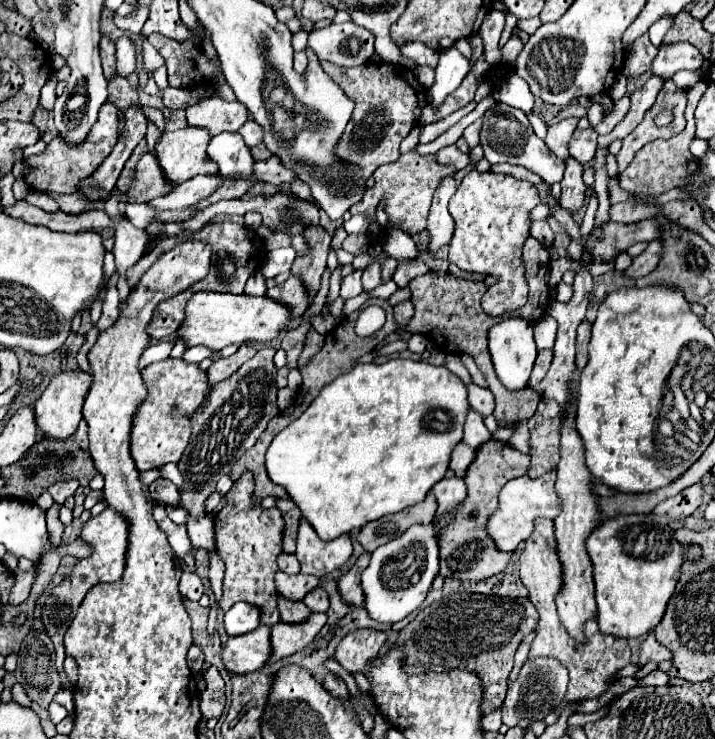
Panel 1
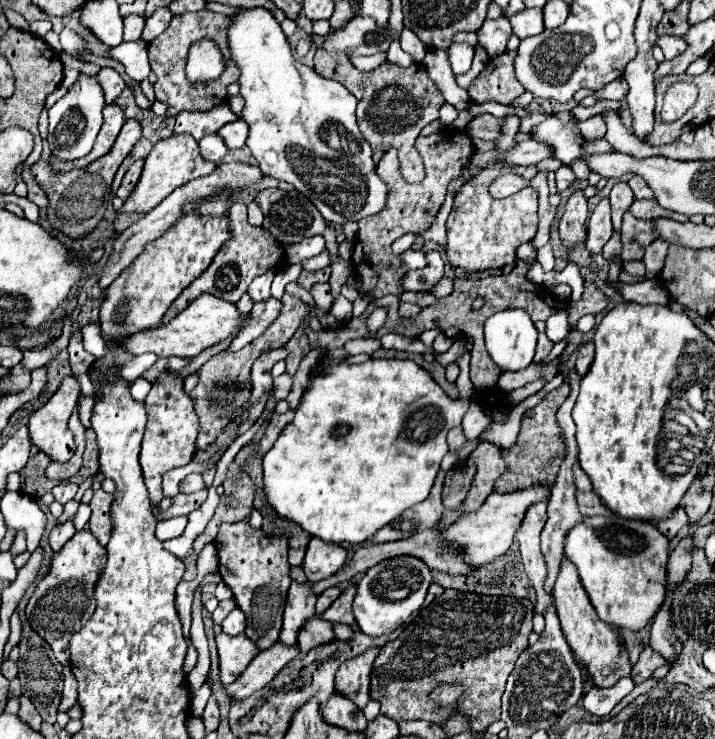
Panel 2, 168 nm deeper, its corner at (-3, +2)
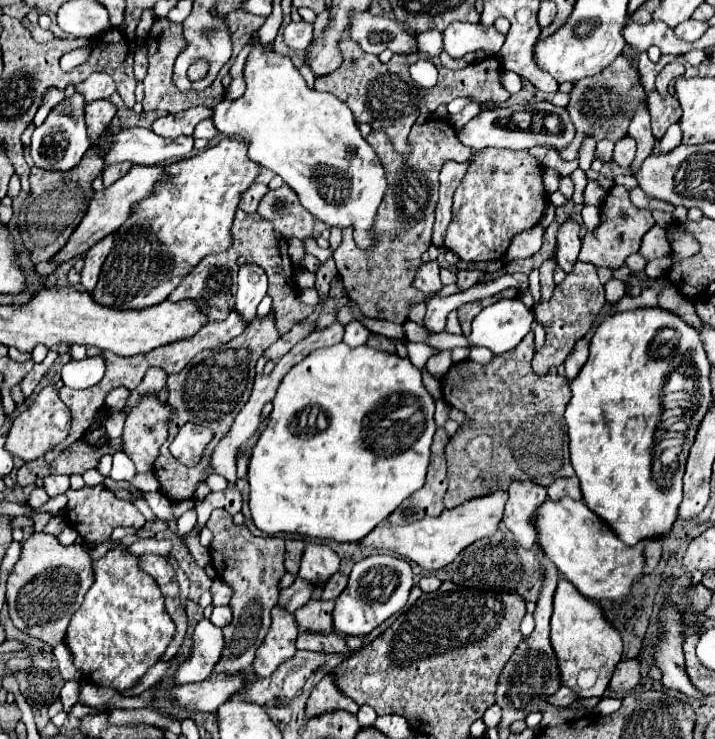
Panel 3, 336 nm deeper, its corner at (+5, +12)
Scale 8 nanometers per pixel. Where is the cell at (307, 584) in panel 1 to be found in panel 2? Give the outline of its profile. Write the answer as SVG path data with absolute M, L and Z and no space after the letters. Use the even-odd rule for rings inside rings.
M292 582L288 590L288 600L286 600L286 610L284 610L284 624L280 630L280 640L286 646L296 646L296 636L300 628L316 614L314 612L316 596L312 594L312 584L298 584Z

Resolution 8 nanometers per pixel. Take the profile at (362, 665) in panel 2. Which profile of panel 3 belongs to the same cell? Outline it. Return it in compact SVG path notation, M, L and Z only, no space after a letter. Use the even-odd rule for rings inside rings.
M324 676L308 698L306 716L312 718L330 710L348 710L356 714L358 706L354 704L354 700L348 700L348 696L344 696L344 692L340 692L340 688L336 688L336 684L328 680L328 676Z

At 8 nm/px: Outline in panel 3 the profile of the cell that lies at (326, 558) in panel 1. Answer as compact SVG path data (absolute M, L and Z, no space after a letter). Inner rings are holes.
M308 542L306 550L302 554L298 576L304 578L304 580L314 582L318 586L324 586L324 582L332 574L338 572L338 564L340 564L340 558L330 546Z

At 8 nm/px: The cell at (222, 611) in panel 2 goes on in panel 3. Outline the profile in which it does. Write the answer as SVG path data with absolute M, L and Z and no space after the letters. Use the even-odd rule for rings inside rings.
M216 578L212 582L212 588L210 588L210 594L212 594L212 606L224 606L230 602L230 596L232 596L232 590L226 582L222 582L220 578Z

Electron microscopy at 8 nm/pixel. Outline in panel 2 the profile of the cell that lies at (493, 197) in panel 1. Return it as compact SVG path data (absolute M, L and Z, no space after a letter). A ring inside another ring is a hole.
M488 166L476 178L462 186L460 194L454 198L452 212L448 216L448 248L446 256L452 266L462 270L490 270L502 268L514 262L516 248L522 242L530 242L536 236L538 228L538 192L532 186L522 188L520 192L496 200L490 196L488 188L498 174L514 172L532 180L538 172L536 166Z

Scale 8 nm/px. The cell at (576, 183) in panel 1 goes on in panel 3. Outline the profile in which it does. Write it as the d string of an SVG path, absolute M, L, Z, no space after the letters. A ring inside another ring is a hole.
M568 218L558 228L558 234L556 234L556 242L558 242L556 260L558 260L558 266L564 272L570 272L574 262L578 260L578 252L580 252L580 236L578 236L578 232L580 232L580 224L574 218Z

